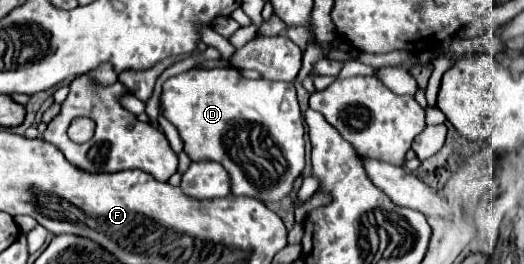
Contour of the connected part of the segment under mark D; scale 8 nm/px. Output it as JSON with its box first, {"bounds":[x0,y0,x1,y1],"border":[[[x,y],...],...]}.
{"bounds":[161,67,305,201],"border":[[[193,67],[185,73],[169,77],[161,91],[161,111],[171,121],[185,143],[185,153],[193,159],[213,159],[221,163],[231,175],[231,193],[257,197],[259,201],[279,201],[289,195],[293,181],[305,167],[305,127],[293,83],[245,79],[237,69],[205,69]]]}

